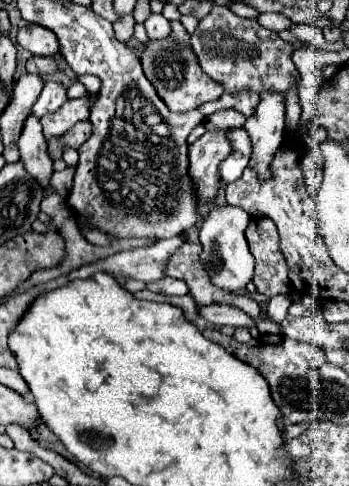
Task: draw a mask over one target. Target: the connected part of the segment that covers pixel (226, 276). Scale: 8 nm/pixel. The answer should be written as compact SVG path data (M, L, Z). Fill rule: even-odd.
M216 204L216 208L212 208L210 216L200 228L200 244L202 244L200 262L206 274L210 276L210 282L234 294L244 290L254 274L254 260L252 260L252 254L248 252L248 244L244 238L248 222L250 222L250 216L242 208L232 208L228 204L224 206Z

